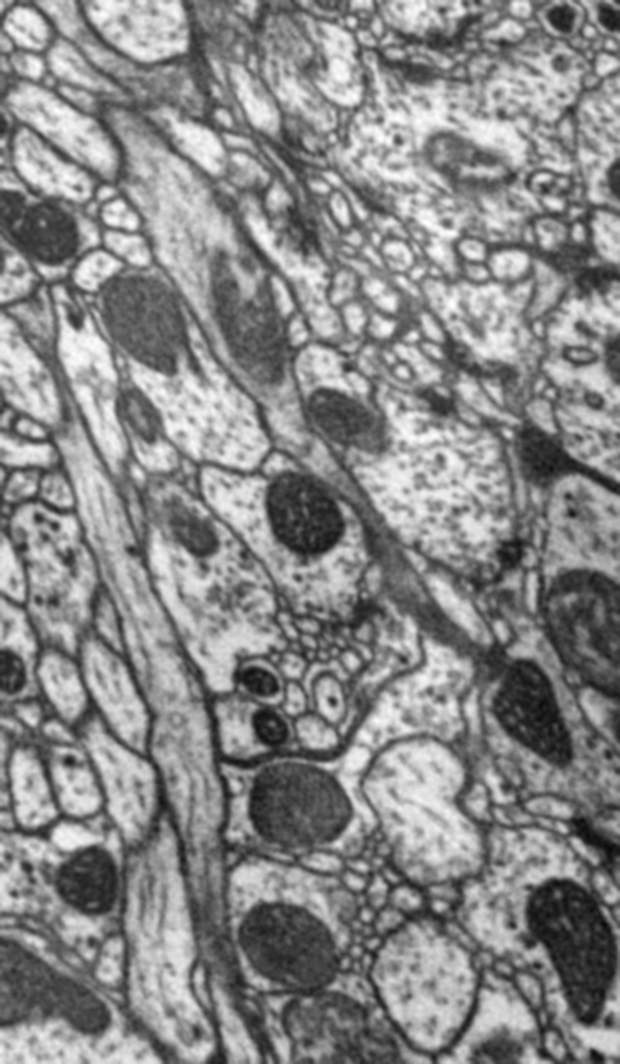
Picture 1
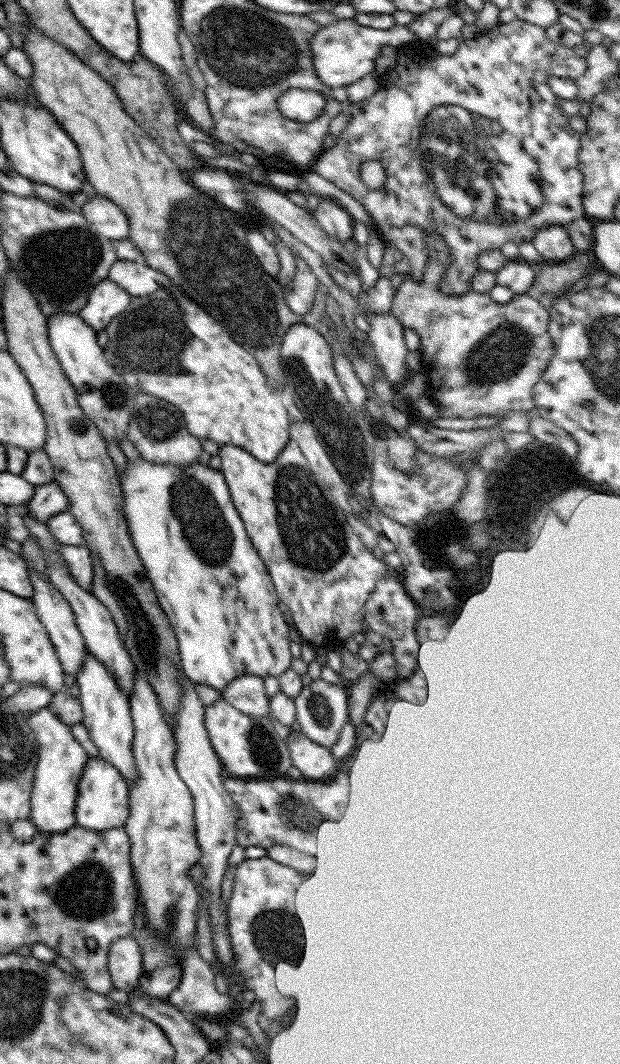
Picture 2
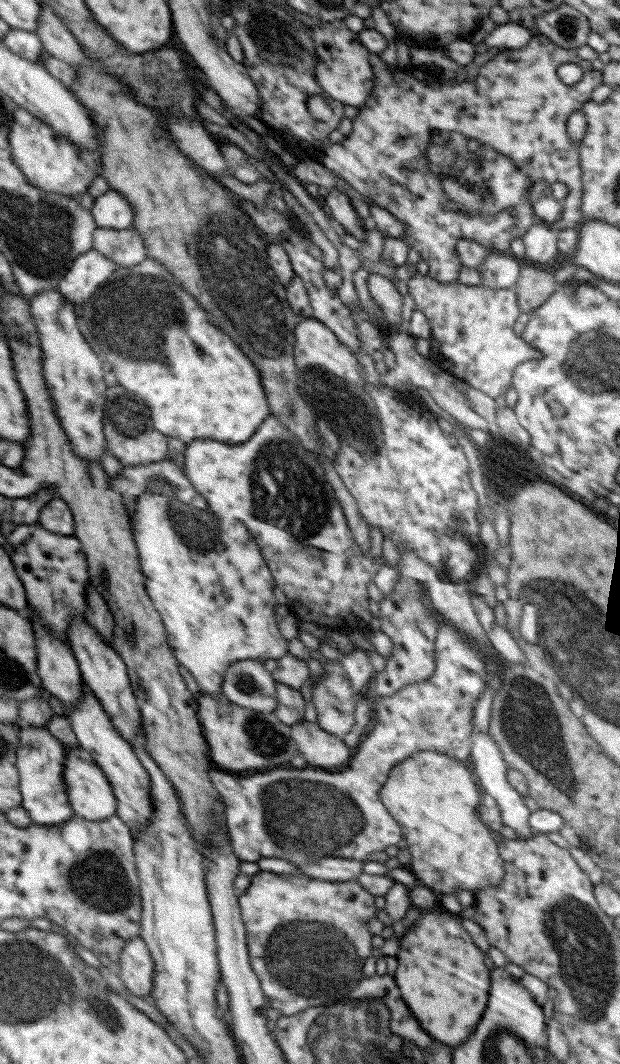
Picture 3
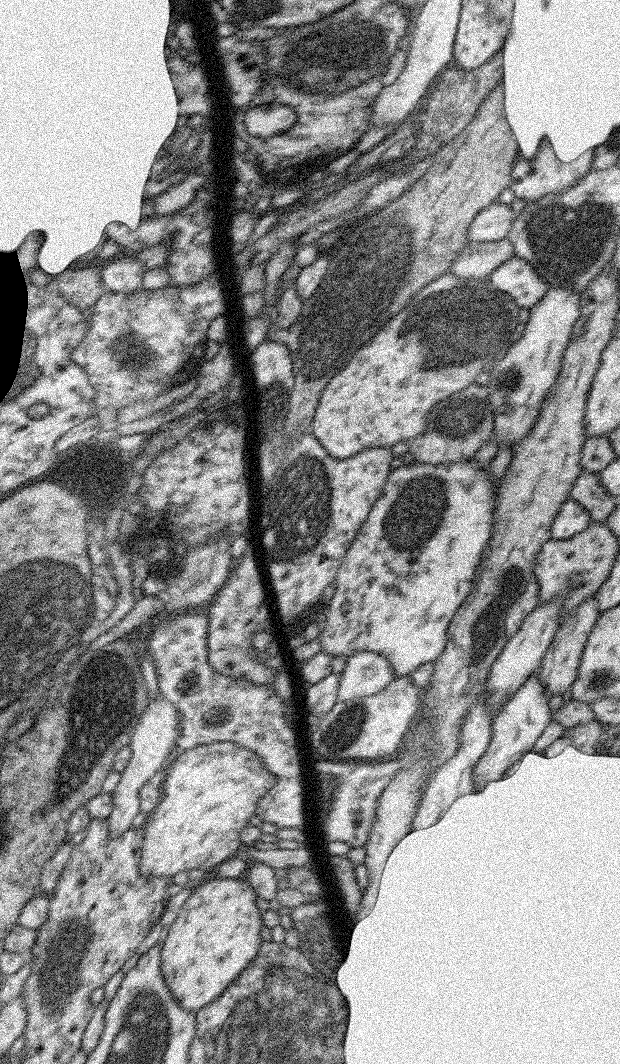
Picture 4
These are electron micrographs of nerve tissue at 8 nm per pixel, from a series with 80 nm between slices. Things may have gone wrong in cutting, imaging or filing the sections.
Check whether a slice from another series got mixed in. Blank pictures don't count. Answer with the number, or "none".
none

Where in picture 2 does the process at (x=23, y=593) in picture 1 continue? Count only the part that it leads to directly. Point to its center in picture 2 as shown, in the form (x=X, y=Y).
(x=4, y=567)

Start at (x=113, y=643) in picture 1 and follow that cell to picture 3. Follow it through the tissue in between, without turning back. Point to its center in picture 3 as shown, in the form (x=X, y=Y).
(x=98, y=615)

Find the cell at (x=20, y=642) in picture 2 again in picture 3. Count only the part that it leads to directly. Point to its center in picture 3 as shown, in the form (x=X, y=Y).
(x=0, y=643)

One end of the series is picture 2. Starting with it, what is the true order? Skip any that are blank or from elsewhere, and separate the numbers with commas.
2, 4, 3, 1

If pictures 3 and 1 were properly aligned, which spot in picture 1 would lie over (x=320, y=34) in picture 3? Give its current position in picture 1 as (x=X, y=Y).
(x=322, y=36)

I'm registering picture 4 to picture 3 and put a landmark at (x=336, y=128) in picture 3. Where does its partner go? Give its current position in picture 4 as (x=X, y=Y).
(x=243, y=137)

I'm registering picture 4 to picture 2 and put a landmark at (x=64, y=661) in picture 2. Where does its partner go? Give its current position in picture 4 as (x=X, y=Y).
(x=569, y=669)

